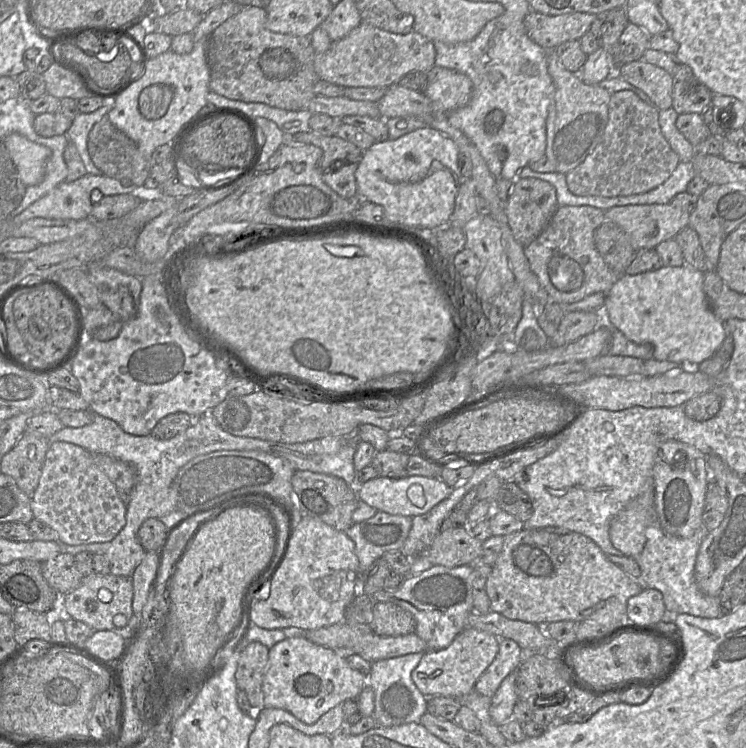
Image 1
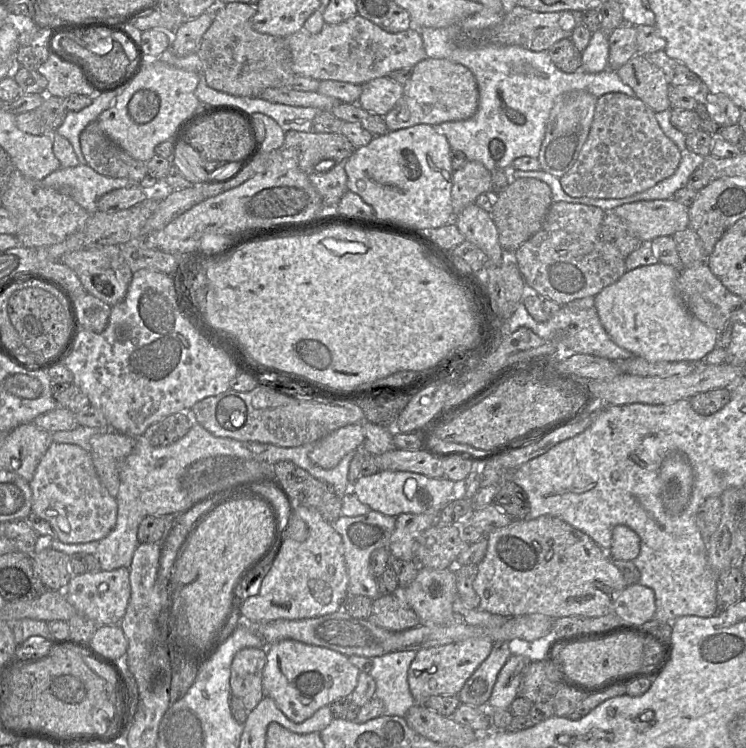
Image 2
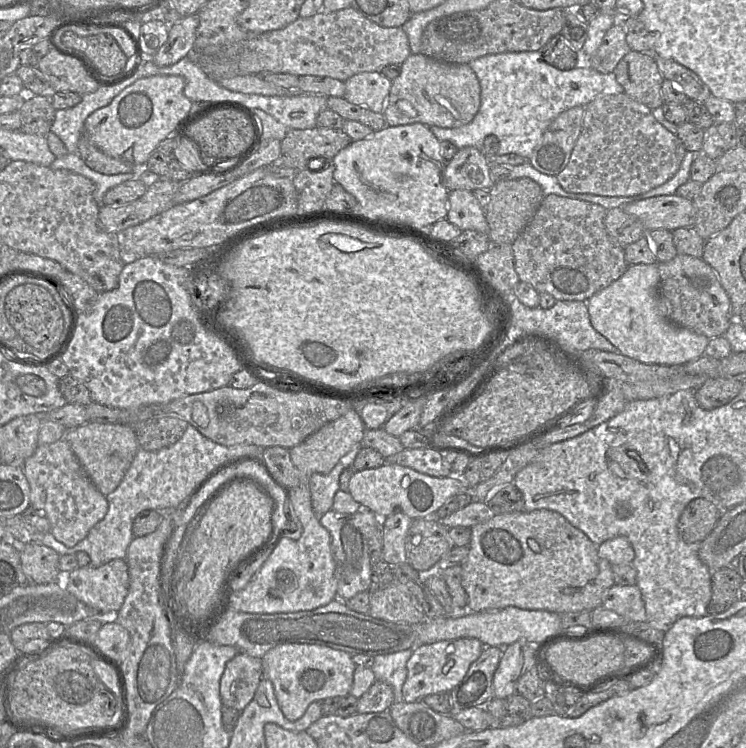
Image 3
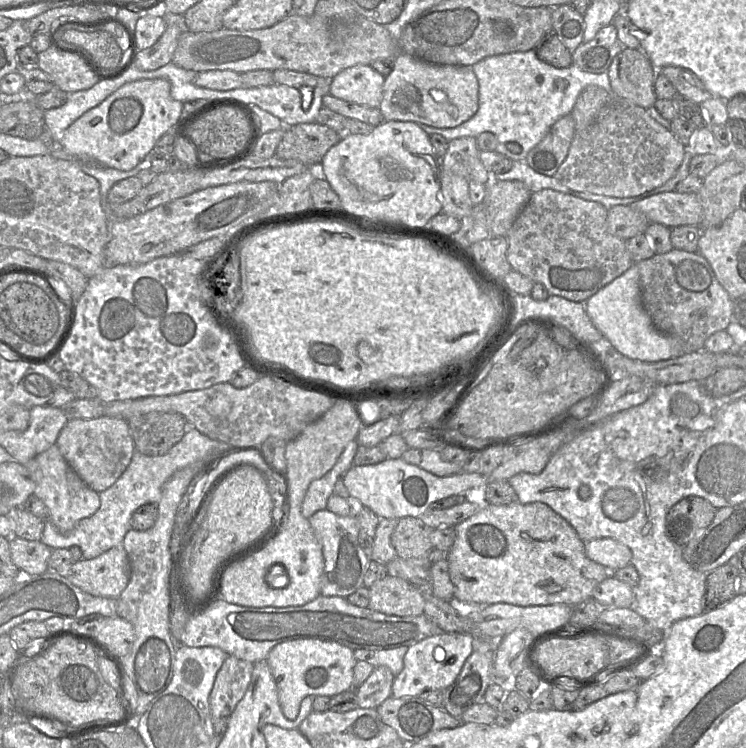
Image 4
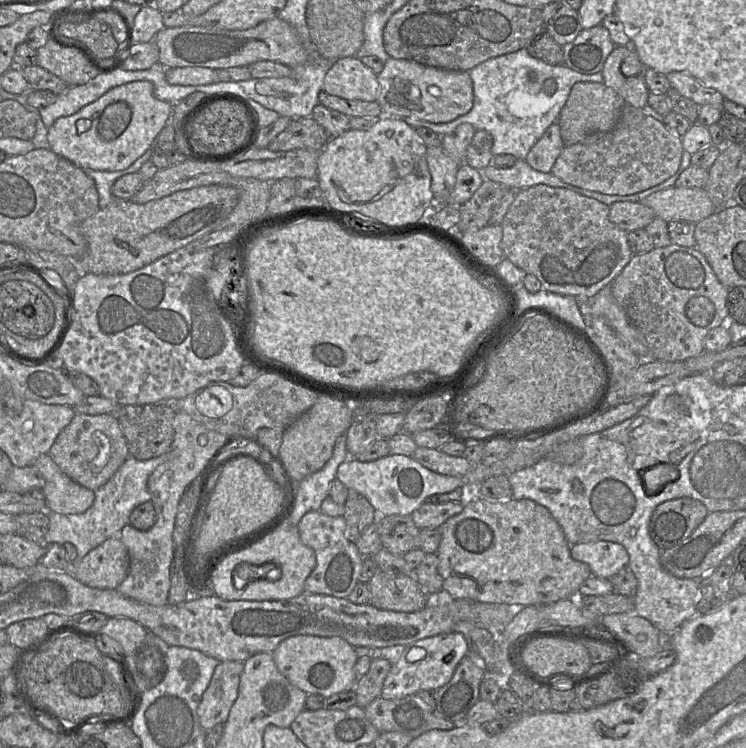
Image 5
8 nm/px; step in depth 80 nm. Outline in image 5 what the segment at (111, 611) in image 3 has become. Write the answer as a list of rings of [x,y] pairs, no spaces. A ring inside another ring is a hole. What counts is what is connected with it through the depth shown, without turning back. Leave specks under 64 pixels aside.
[[[109,538],[91,550],[70,573],[81,583],[98,589],[117,589],[129,571],[129,555],[120,538]]]

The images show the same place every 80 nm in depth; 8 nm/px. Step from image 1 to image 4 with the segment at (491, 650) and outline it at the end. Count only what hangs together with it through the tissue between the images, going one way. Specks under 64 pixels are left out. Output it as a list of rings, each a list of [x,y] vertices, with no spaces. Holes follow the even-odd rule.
[[[437,633],[410,647],[402,671],[394,677],[391,697],[410,699],[425,691],[444,690],[454,683],[467,658],[475,651],[475,638],[464,633]]]

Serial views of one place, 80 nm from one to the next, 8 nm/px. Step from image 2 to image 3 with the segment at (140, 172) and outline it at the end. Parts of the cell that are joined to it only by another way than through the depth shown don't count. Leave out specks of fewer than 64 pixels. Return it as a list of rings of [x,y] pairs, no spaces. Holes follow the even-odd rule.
[[[84,134],[79,140],[79,156],[92,170],[105,175],[130,173],[135,166],[130,162],[105,154],[92,144]]]

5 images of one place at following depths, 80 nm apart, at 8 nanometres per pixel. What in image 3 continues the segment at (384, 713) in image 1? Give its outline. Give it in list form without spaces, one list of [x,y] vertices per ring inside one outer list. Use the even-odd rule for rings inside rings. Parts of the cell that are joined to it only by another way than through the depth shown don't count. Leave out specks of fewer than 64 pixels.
[[[413,649],[377,655],[374,657],[372,671],[377,681],[388,684],[394,694],[394,702],[403,702],[402,688],[407,678],[407,661],[413,654]]]

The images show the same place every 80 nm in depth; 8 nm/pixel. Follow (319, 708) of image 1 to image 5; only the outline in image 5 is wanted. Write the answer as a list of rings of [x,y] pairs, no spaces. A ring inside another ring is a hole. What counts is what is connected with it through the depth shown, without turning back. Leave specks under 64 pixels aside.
[[[292,636],[276,647],[272,657],[280,673],[307,694],[321,694],[328,698],[343,690],[354,690],[358,680],[355,672],[358,656],[354,647],[341,637]]]

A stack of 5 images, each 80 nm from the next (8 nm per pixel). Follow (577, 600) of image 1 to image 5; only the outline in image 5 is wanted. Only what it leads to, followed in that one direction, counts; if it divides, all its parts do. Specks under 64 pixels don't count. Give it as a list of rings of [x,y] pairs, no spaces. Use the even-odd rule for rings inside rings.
[[[468,494],[463,511],[449,518],[439,530],[441,542],[436,555],[443,579],[443,599],[510,606],[548,605],[577,598],[580,586],[592,576],[587,564],[572,558],[571,545],[548,509],[530,499],[492,501]]]

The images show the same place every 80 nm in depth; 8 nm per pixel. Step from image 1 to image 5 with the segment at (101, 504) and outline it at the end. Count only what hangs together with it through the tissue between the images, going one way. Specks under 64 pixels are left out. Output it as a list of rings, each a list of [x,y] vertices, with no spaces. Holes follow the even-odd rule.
[[[49,454],[41,455],[31,466],[45,480],[42,490],[48,512],[64,515],[81,514],[93,505],[95,492],[79,485],[65,475]]]

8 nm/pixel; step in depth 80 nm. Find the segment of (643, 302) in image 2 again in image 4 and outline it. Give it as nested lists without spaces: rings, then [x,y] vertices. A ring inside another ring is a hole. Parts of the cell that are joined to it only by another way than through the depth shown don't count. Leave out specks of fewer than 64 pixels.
[[[636,264],[601,288],[585,303],[585,311],[604,339],[622,355],[641,362],[658,362],[688,354],[688,347],[675,336],[660,332],[643,307]]]

